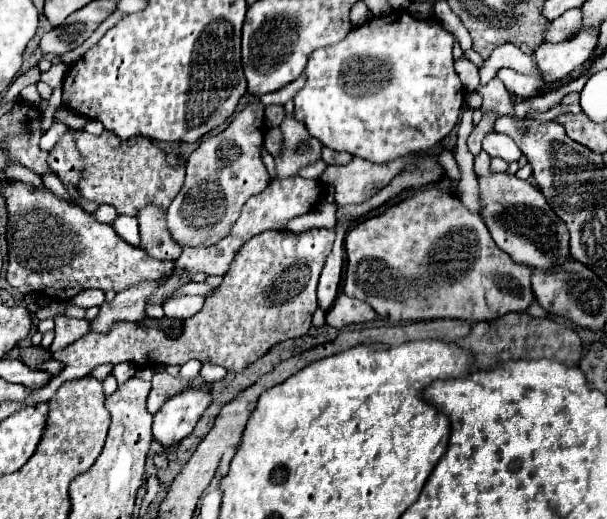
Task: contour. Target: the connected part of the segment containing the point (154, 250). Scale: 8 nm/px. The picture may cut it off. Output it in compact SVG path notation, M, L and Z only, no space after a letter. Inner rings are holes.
M144 208L138 216L138 224L140 224L140 248L158 260L176 260L182 252L182 248L178 244L174 244L174 240L170 240L170 232L166 232L166 214L160 208Z

